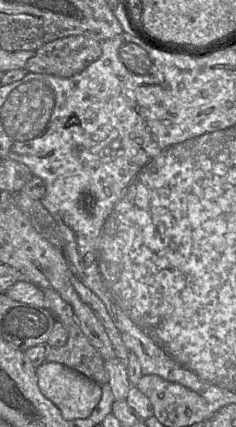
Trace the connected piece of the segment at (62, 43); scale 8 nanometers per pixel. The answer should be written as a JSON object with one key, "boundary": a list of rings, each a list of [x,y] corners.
{"boundary":[[[70,35],[39,47],[34,56],[27,60],[25,68],[33,73],[71,77],[101,55],[101,41],[83,35]]]}

